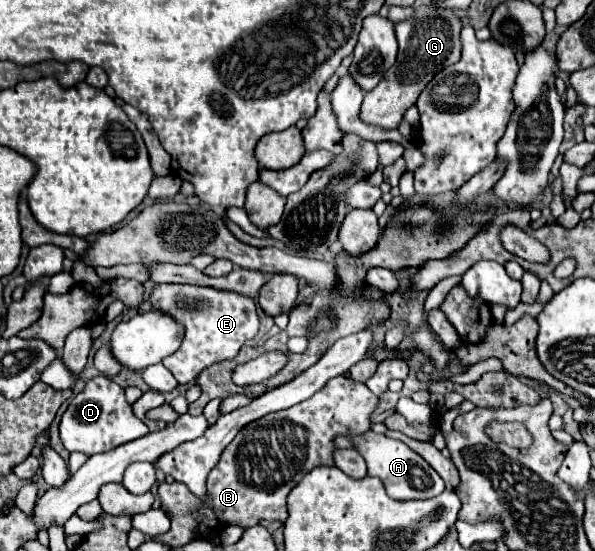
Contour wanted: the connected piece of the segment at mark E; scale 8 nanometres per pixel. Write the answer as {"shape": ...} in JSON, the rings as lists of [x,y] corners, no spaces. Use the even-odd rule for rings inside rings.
{"shape":[[[158,283],[154,285],[148,301],[154,309],[168,313],[174,321],[180,321],[180,325],[184,325],[184,341],[180,349],[162,361],[162,365],[176,377],[180,385],[192,383],[202,369],[210,367],[216,361],[234,359],[240,347],[256,337],[260,327],[254,299],[240,293],[226,293],[202,285]]]}

